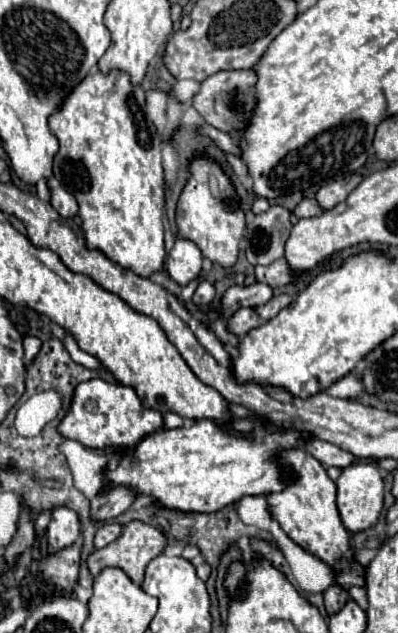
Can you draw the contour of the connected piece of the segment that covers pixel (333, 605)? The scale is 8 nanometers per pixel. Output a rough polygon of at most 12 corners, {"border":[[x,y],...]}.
{"border":[[340,586],[324,592],[328,616],[340,612],[348,602],[348,592]]}

